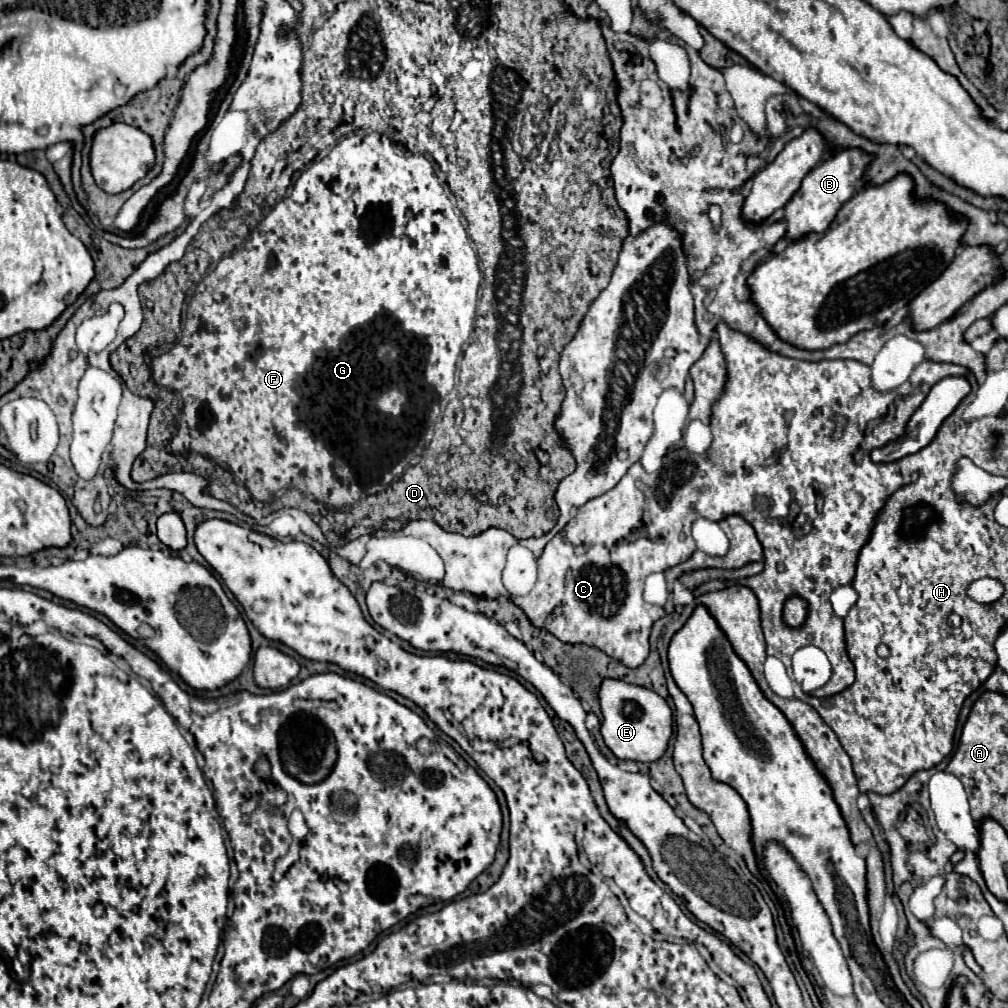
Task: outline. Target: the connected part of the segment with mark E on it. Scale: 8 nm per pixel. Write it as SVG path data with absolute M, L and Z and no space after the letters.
M607 679L599 689L599 703L603 713L601 735L617 759L657 761L665 753L673 733L673 715L663 697L627 681Z

